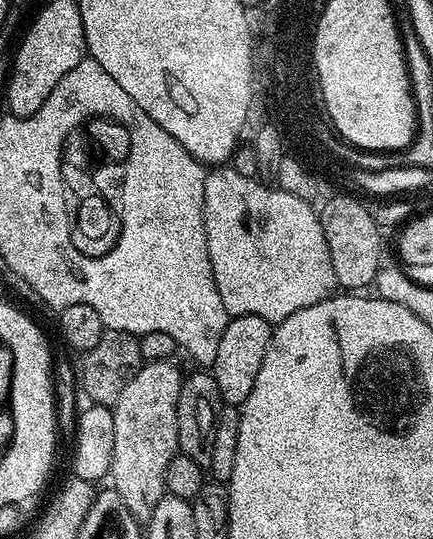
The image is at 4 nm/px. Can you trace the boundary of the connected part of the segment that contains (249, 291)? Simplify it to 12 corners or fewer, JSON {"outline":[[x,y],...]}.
{"outline":[[232,165],[203,217],[230,316],[275,325],[339,284],[319,212]]}

